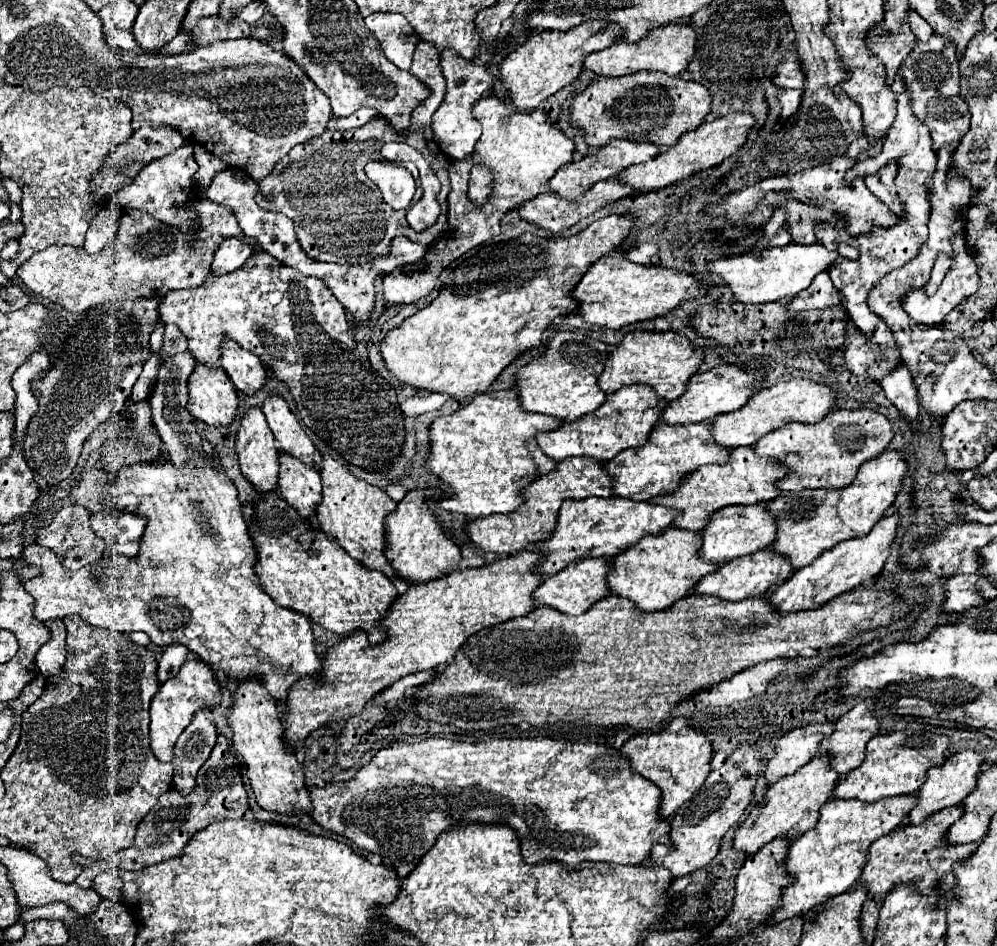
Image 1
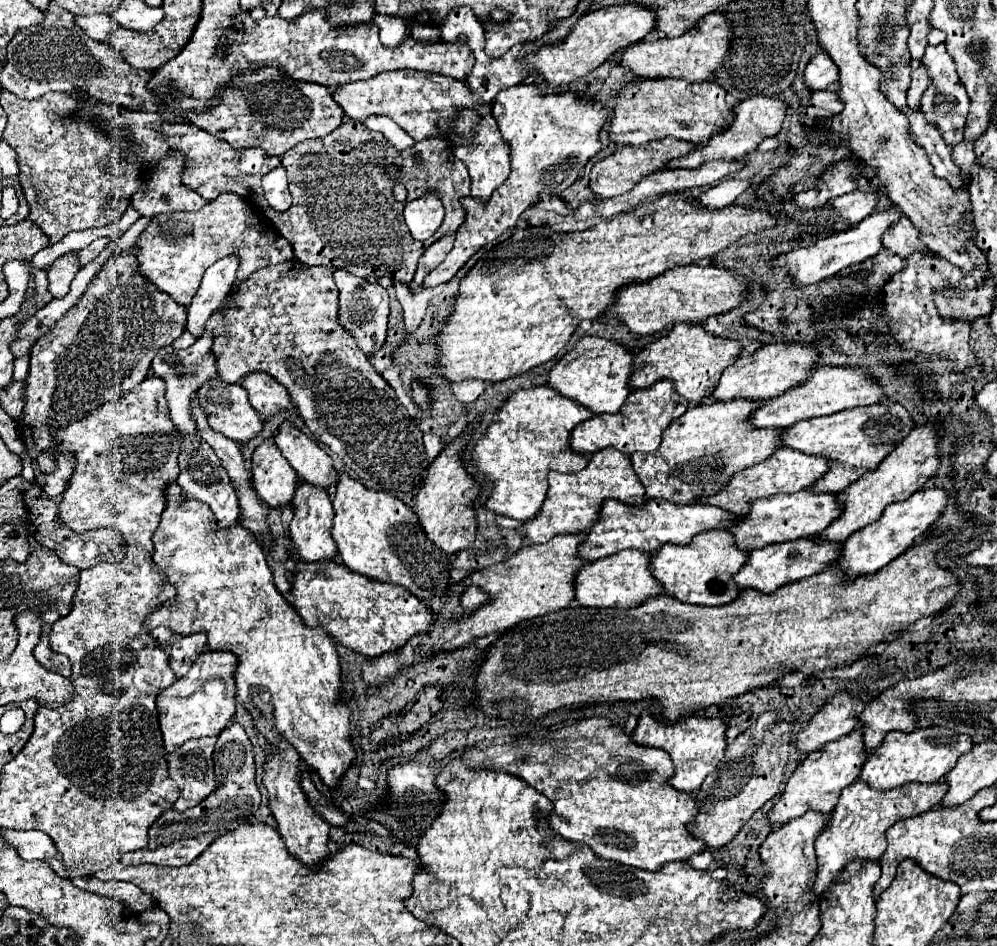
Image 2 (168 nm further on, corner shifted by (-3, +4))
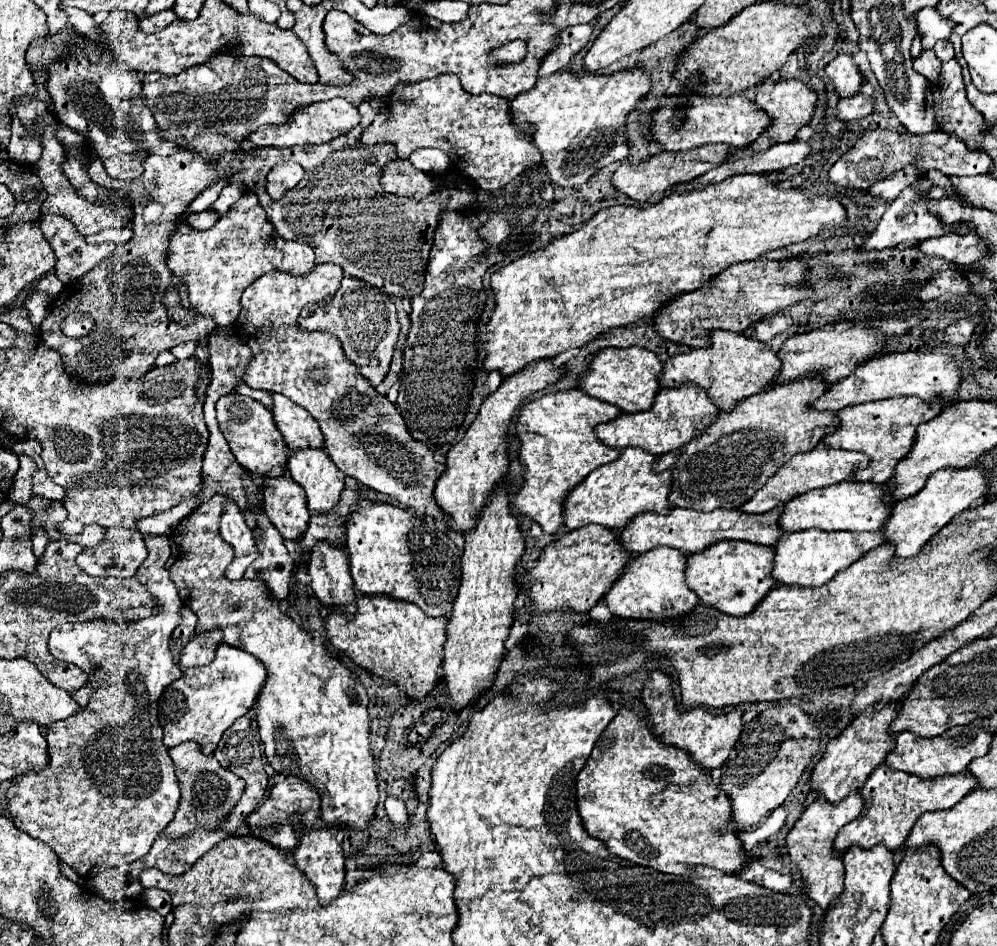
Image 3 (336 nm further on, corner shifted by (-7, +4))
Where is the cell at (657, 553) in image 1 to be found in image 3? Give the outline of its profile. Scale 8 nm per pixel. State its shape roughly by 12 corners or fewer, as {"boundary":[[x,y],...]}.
{"boundary":[[721,540],[687,556],[703,604],[745,616],[775,586],[773,548]]}

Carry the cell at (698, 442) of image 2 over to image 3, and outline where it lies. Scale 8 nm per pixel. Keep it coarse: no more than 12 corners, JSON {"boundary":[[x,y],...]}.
{"boundary":[[821,380],[773,386],[657,456],[669,504],[739,508],[837,428]]}

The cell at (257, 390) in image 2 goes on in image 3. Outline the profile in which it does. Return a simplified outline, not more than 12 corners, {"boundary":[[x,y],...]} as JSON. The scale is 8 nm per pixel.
{"boundary":[[281,394],[273,420],[289,448],[321,448],[313,416]]}

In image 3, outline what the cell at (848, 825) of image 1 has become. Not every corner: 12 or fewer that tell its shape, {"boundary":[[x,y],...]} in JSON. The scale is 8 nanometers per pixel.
{"boundary":[[879,766],[863,812],[833,852],[901,848],[915,820],[975,790],[969,774],[919,776]]}

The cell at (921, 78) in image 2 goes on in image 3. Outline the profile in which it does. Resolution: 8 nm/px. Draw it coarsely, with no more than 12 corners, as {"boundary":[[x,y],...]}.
{"boundary":[[923,50],[913,68],[929,82],[941,72],[941,60],[933,50]]}

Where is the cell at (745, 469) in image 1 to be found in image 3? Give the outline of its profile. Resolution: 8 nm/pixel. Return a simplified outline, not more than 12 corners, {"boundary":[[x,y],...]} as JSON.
{"boundary":[[825,444],[795,454],[739,510],[769,512],[847,480],[869,458]]}

